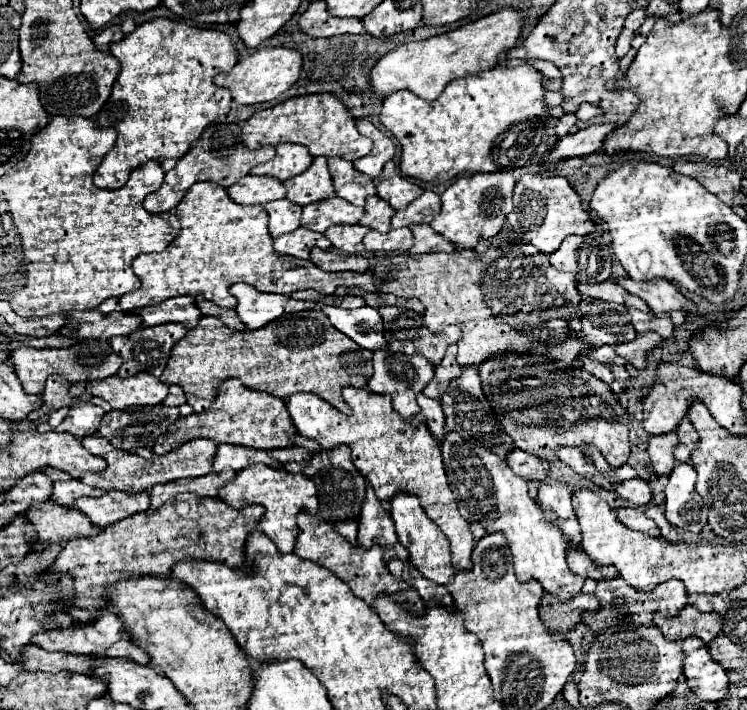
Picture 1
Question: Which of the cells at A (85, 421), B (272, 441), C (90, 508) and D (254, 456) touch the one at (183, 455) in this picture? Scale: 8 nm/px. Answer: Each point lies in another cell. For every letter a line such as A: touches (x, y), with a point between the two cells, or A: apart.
A: touches (89, 435)
B: touches (189, 441)
C: touches (126, 493)
D: touches (214, 458)

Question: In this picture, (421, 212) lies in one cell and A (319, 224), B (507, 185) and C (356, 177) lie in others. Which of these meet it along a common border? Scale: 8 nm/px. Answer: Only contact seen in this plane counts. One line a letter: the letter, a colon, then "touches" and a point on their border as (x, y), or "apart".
A: apart
B: touches (439, 211)
C: apart

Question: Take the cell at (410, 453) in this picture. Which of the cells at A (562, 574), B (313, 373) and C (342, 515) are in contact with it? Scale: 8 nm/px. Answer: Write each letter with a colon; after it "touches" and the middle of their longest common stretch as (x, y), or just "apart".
A: touches (450, 486)
B: touches (328, 401)
C: touches (351, 459)

